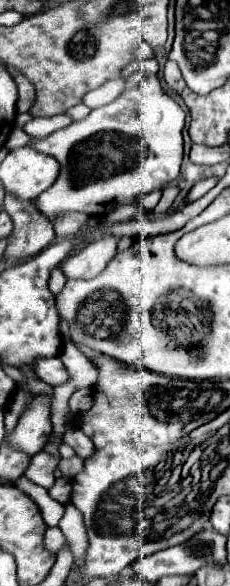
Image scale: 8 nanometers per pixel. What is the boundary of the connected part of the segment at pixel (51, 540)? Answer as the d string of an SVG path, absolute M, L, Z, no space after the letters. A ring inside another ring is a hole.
M47 528L45 532L45 548L51 552L51 554L59 554L65 546L65 536L59 528Z

